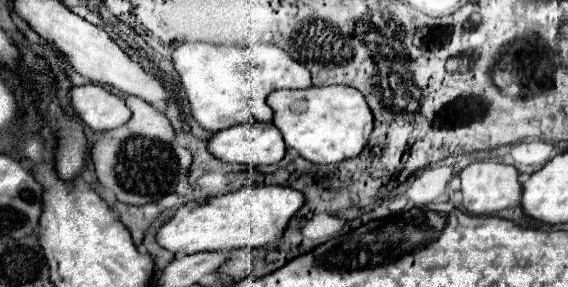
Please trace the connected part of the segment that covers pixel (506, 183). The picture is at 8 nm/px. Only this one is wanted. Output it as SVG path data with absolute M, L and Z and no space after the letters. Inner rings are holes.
M474 161L460 171L460 191L462 191L462 205L468 213L474 215L494 215L502 209L514 207L520 203L520 181L518 171L512 165L496 163L496 161Z

